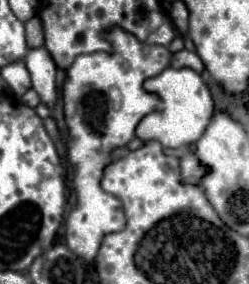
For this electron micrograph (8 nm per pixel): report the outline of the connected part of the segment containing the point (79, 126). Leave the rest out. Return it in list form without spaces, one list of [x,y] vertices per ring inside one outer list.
[[[111,29],[107,39],[113,45],[113,53],[91,53],[79,55],[67,69],[67,81],[63,85],[63,107],[67,123],[66,146],[69,147],[69,163],[73,163],[75,179],[73,187],[77,193],[77,205],[69,211],[65,223],[65,243],[75,255],[91,263],[99,251],[101,239],[107,233],[121,231],[125,217],[121,201],[105,193],[99,185],[103,167],[109,163],[109,153],[115,147],[123,147],[135,137],[137,123],[151,111],[161,109],[157,95],[143,89],[147,77],[159,75],[169,67],[171,53],[161,45],[145,45],[133,35]]]

